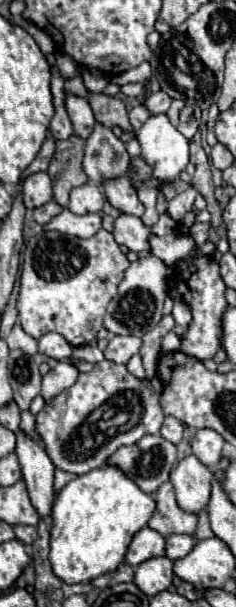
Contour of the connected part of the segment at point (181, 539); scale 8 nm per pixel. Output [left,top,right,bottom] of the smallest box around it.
[166,535,194,561]

